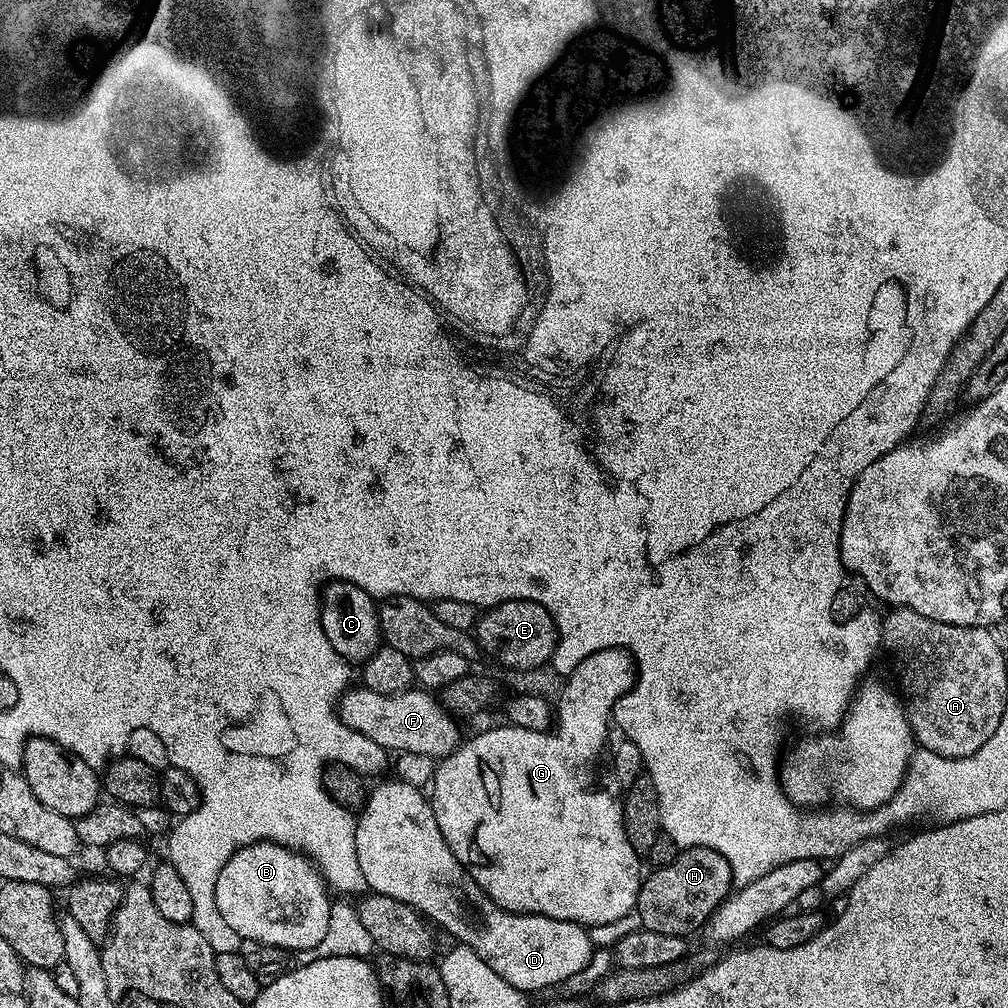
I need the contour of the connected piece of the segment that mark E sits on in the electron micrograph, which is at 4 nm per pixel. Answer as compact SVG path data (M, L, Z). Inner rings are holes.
M507 600L493 604L477 619L474 625L474 639L481 653L493 656L508 668L528 672L549 663L556 648L556 623L540 604L529 600Z

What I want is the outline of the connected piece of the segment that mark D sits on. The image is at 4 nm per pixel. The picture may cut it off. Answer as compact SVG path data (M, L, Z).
M388 780L367 793L367 800L356 821L357 862L365 876L365 885L375 895L398 898L416 909L421 916L429 918L453 936L453 941L474 950L498 978L510 982L518 991L531 994L555 984L567 985L591 960L594 951L589 929L582 924L566 922L558 918L546 918L529 912L505 912L474 882L474 878L454 858L450 846L438 830L432 805L412 784L400 780Z

